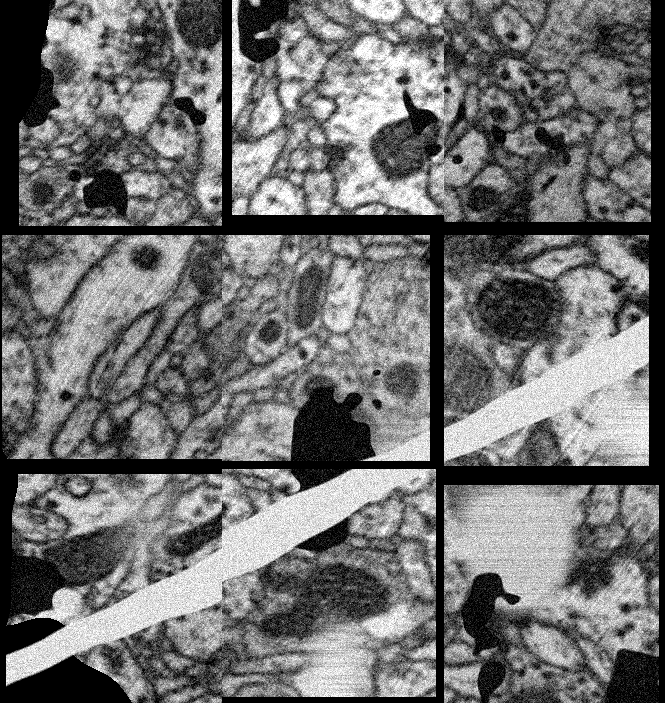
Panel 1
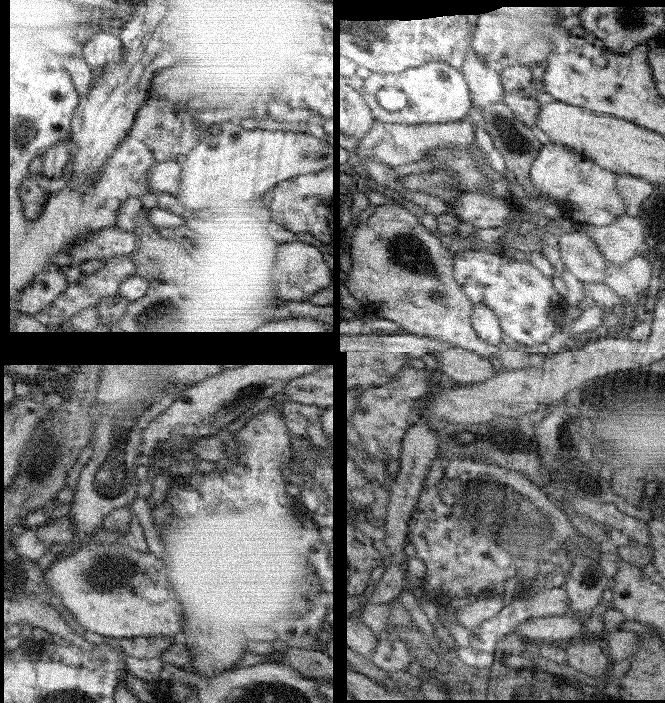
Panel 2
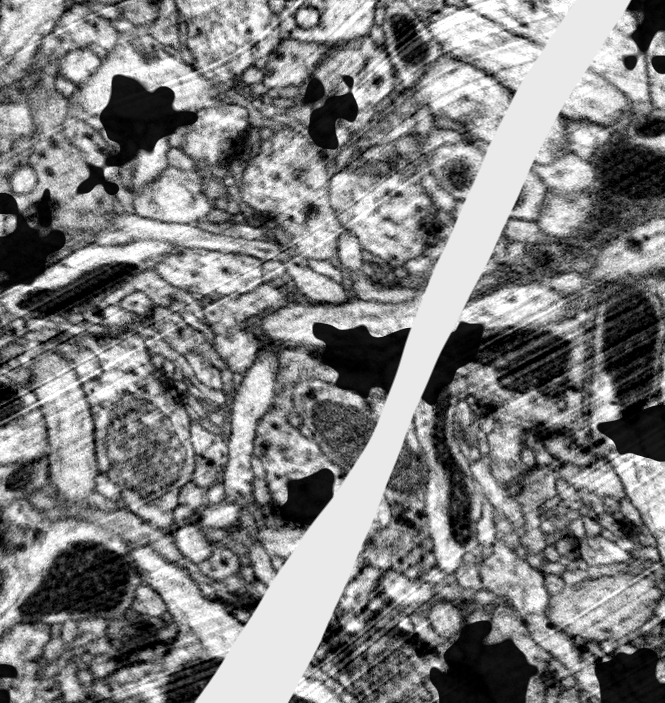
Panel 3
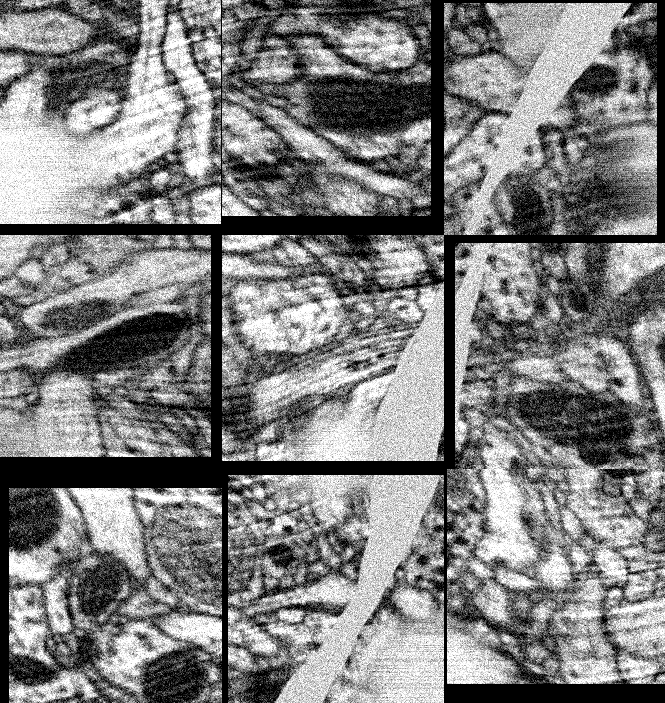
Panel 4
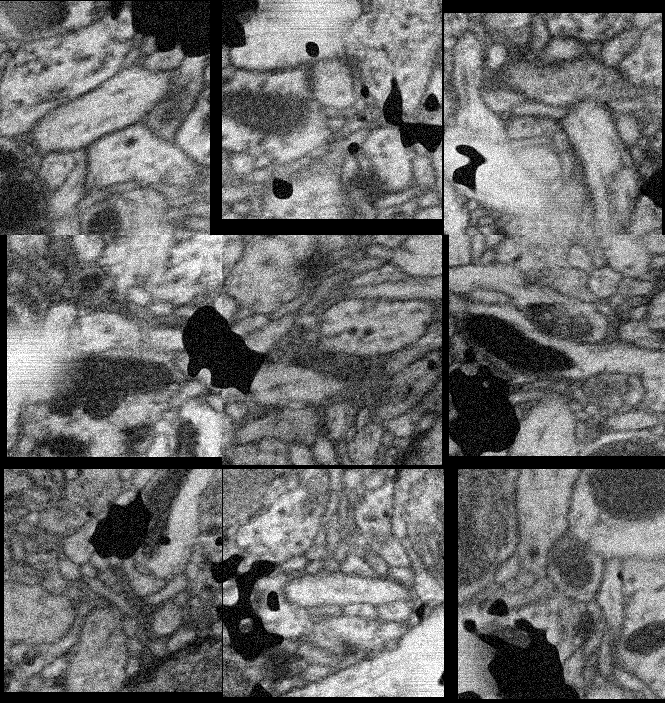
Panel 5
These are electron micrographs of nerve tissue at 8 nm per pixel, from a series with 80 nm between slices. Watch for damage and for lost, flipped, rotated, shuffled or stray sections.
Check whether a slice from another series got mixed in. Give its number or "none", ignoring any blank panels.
1

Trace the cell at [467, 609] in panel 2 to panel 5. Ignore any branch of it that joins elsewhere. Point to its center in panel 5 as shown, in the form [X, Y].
[327, 588]

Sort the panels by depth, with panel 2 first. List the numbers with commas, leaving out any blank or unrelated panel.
2, 3, 5, 4

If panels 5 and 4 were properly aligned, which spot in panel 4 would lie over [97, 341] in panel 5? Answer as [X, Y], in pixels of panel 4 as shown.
[583, 375]

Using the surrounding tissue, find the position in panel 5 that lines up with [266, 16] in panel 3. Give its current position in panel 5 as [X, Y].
[350, 35]

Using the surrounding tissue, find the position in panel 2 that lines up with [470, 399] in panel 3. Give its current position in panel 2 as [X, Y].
[590, 447]

